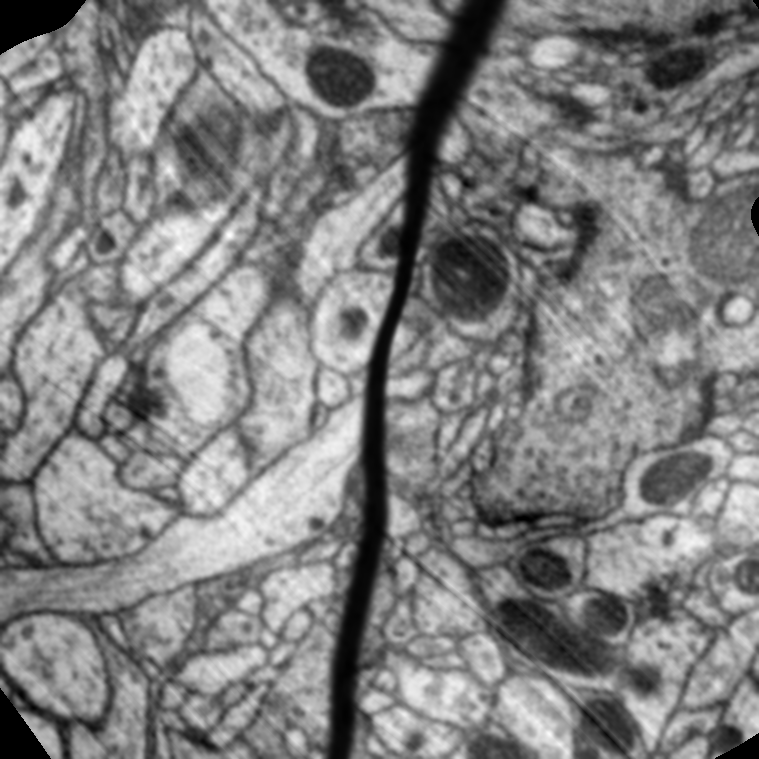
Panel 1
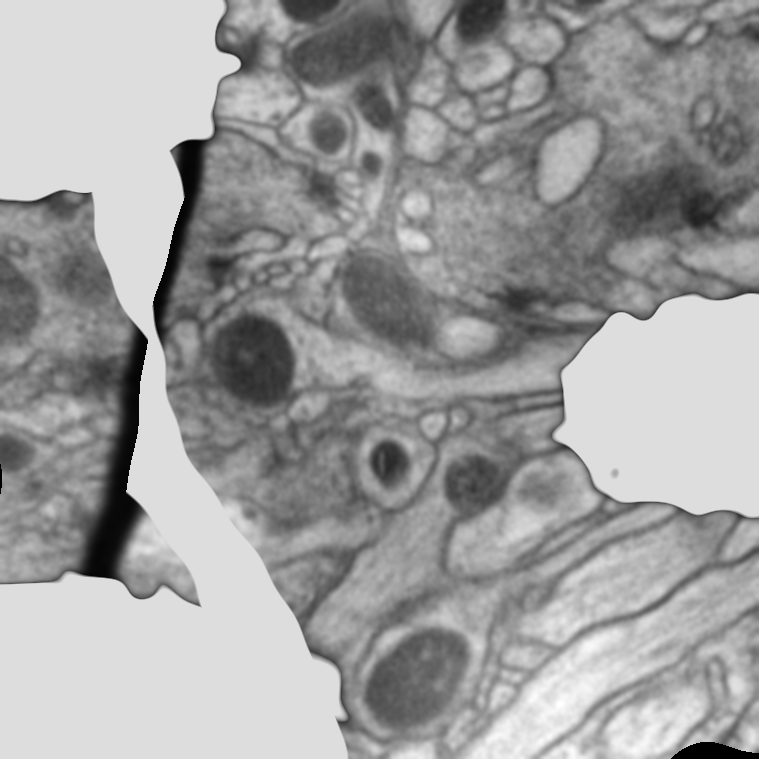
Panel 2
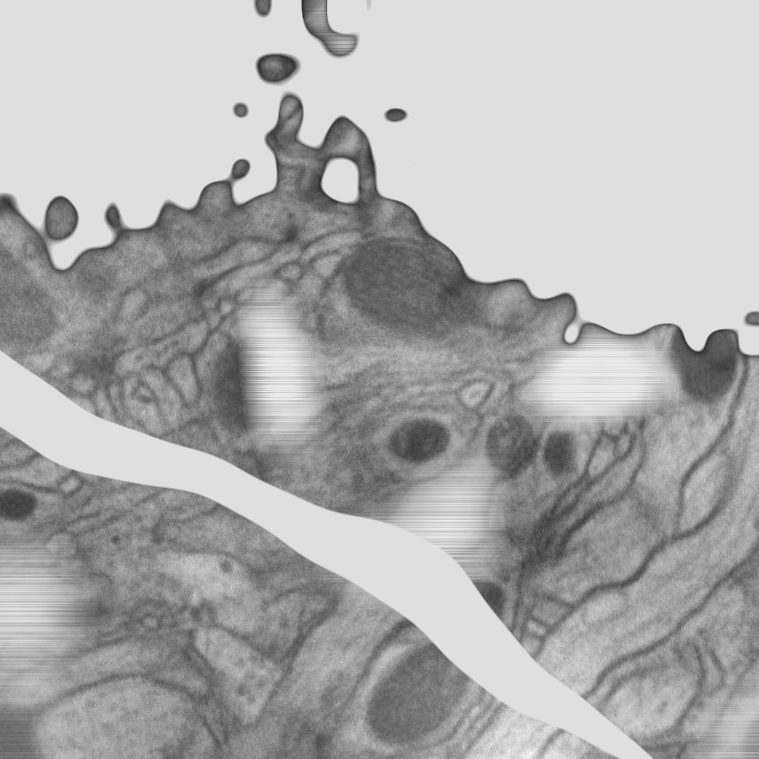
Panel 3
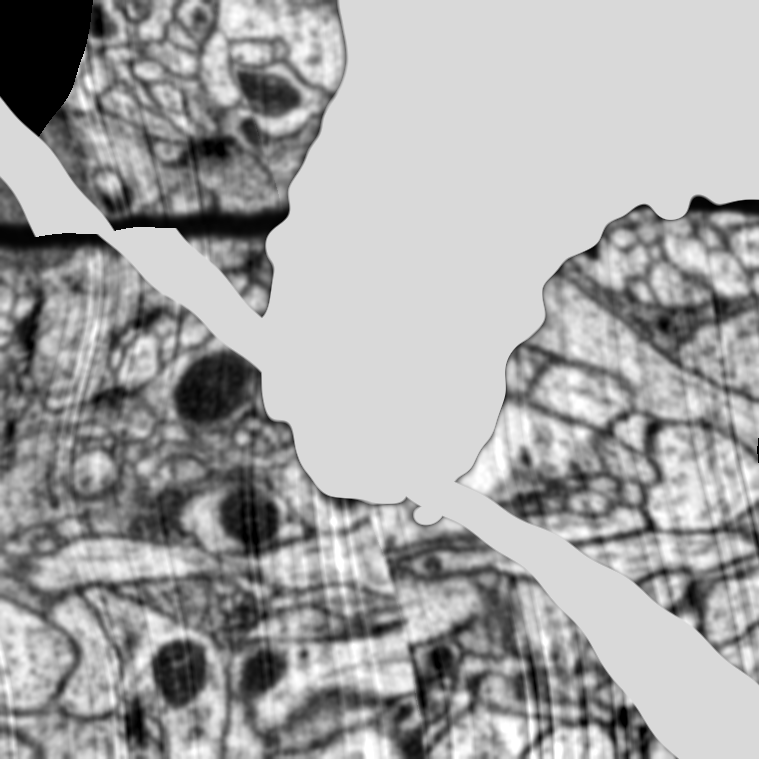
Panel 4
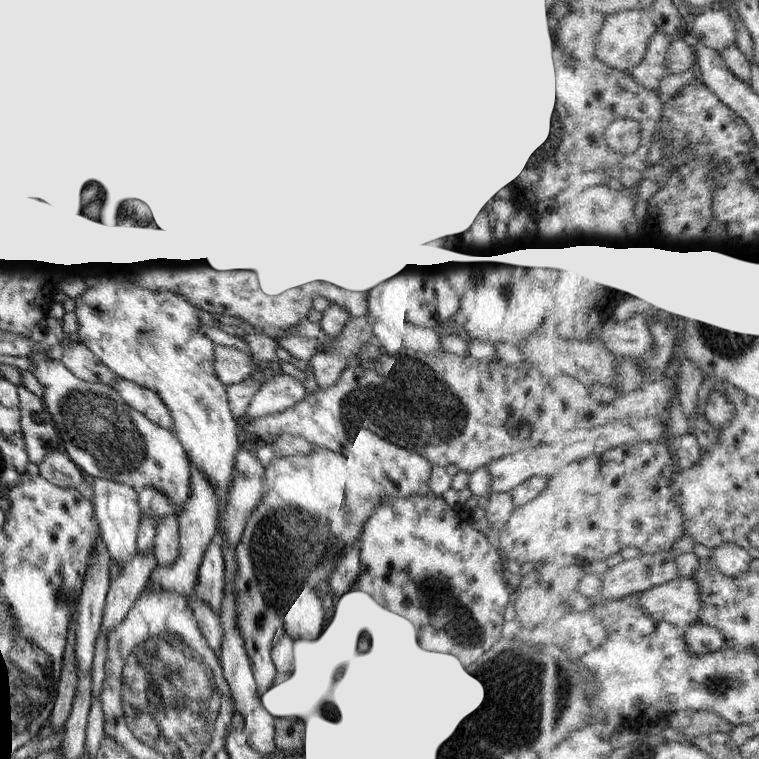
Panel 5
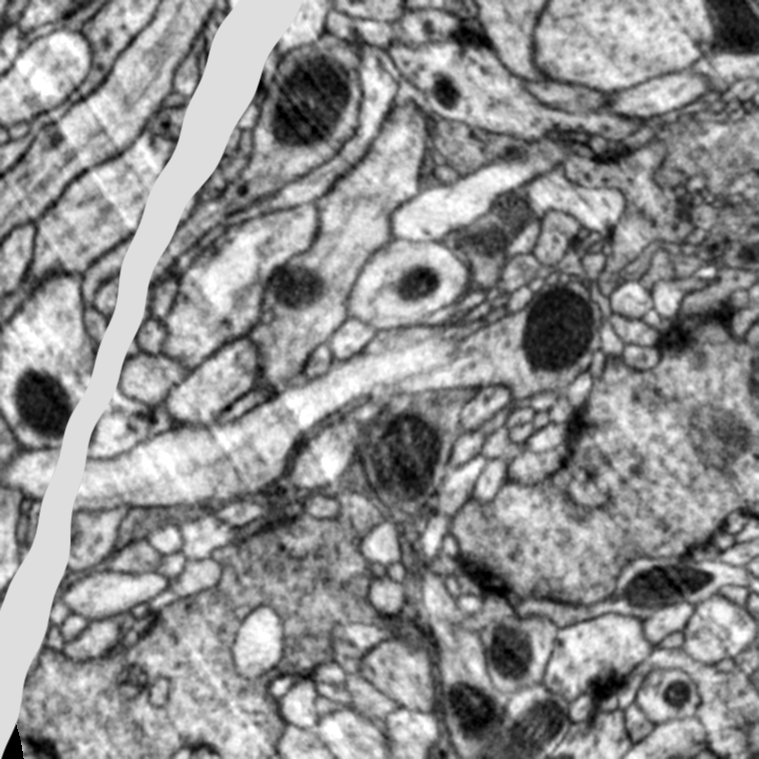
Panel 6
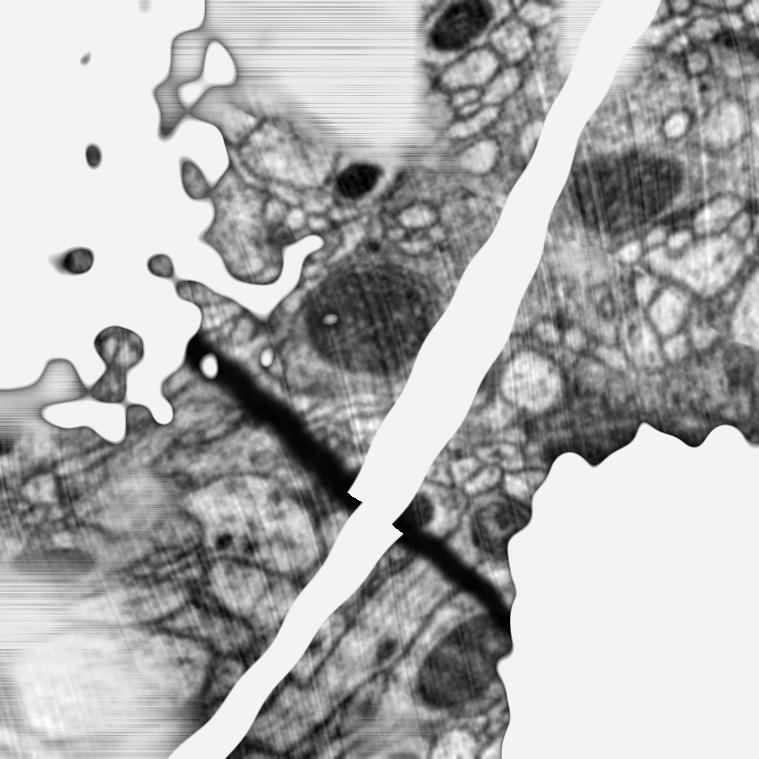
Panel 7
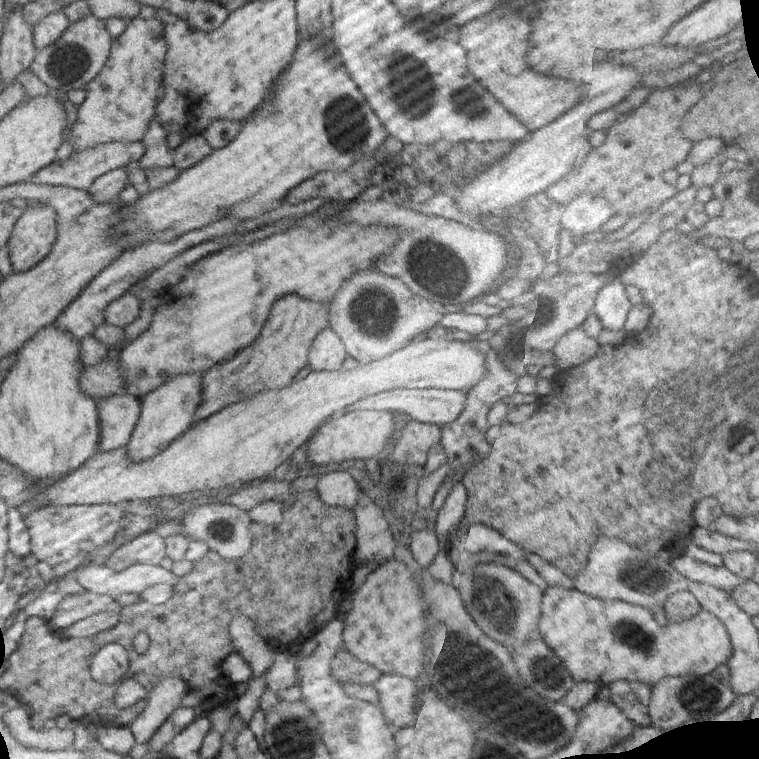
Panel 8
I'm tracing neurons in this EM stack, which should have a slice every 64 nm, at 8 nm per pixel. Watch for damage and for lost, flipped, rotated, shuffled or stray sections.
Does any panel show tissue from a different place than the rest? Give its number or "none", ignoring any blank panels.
5

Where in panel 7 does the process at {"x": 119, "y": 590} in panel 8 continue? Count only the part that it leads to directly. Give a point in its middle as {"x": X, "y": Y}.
{"x": 709, "y": 265}

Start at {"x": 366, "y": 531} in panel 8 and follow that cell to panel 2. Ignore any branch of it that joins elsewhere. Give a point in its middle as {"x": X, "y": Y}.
{"x": 410, "y": 241}

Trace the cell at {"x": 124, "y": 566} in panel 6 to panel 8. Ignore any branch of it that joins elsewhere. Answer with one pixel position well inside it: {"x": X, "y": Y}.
{"x": 148, "y": 547}

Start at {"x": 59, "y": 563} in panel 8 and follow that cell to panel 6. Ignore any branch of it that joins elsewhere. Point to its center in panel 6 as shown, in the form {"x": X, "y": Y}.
{"x": 83, "y": 539}

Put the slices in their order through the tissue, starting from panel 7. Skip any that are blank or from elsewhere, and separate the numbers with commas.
7, 3, 2, 6, 1, 4, 8

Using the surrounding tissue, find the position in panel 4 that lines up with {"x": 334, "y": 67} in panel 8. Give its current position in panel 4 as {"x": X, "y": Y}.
{"x": 240, "y": 724}

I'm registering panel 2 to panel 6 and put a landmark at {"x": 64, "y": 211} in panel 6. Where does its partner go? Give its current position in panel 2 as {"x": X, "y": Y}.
{"x": 678, "y": 573}

